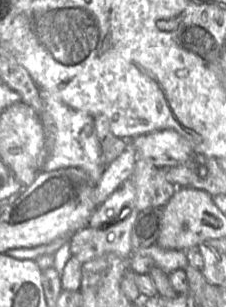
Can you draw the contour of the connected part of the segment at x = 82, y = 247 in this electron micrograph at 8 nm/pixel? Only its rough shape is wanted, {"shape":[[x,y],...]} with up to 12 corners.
{"shape":[[139,213],[99,228],[87,226],[69,240],[81,263],[110,252],[132,254],[131,230]]}

